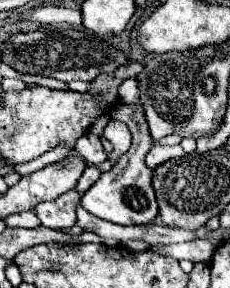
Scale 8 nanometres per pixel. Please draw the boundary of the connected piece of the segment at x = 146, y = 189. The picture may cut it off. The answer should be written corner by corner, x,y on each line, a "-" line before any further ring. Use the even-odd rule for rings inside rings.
118,104
110,112
110,116
114,120
124,122
130,128
130,132
132,132
132,148
112,166
112,170
104,172
98,178
98,182
94,182
94,186
90,186
90,190
84,192
82,206
90,214
94,214
94,216
98,216
102,220
120,224
120,226
148,224
148,222
152,222
156,218
158,204
156,204
156,196
154,196
154,190
152,190
152,170
144,162
144,156
152,148
146,118
144,118
142,112
136,112
126,104

